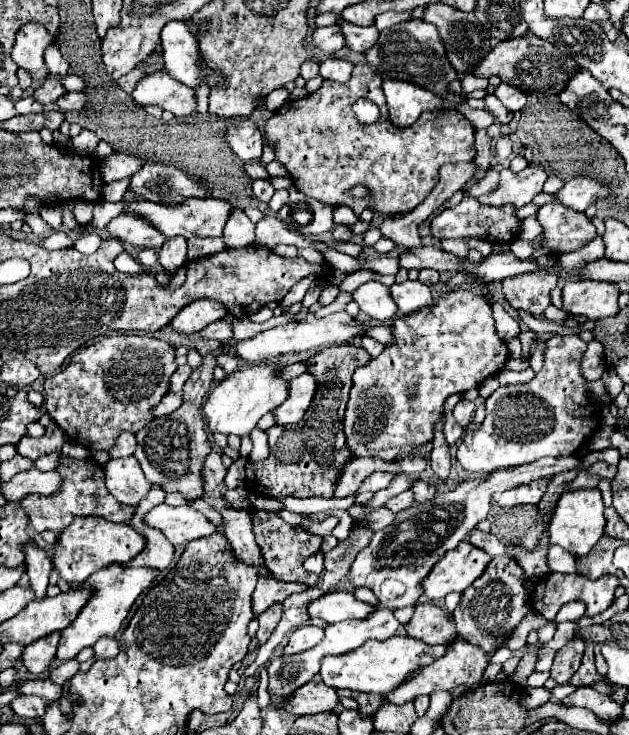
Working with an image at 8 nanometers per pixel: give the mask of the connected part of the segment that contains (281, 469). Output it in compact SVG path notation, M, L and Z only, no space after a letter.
M336 345L326 347L320 353L312 355L306 365L308 371L316 377L318 389L308 407L304 419L292 427L272 427L266 431L270 443L268 459L258 465L246 465L246 487L250 491L258 491L258 495L266 497L321 497L331 498L334 483L340 473L340 467L352 459L346 449L342 419L348 401L348 391L352 387L352 373L356 367L366 365L372 357L354 345Z

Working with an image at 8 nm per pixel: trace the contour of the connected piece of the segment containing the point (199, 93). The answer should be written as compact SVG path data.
M200 83L200 87L196 87L194 95L196 95L196 105L198 105L198 113L208 113L208 93L210 87L206 83Z

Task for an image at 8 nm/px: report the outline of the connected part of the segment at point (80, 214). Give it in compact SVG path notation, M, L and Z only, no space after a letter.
M88 201L76 203L76 207L74 207L74 217L76 217L76 221L78 221L80 227L84 227L84 225L90 223L90 219L92 219L92 209L94 209L94 207L90 207Z

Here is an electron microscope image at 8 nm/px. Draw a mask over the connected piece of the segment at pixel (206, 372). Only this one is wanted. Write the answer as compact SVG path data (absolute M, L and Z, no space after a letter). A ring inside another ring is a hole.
M210 351L202 357L202 363L192 369L190 379L186 381L182 393L182 407L168 417L152 419L144 429L136 433L138 447L134 457L138 459L146 479L164 487L166 491L178 491L188 501L202 497L202 461L210 453L208 433L202 419L202 403L212 385L212 371L216 367L216 351Z

